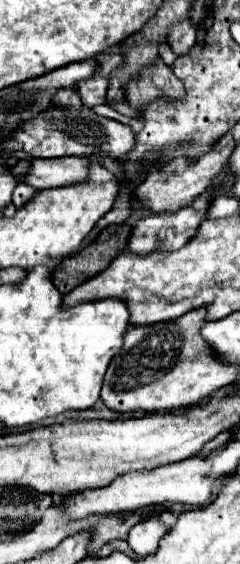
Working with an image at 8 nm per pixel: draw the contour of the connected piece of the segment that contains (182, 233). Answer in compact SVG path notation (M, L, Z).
M207 190L202 196L198 196L188 208L182 208L174 214L156 214L156 216L148 216L148 218L140 220L130 232L126 250L132 254L146 256L152 252L174 252L178 248L182 248L196 234L196 228L206 218L206 210L208 210L210 200L212 200L212 191Z

